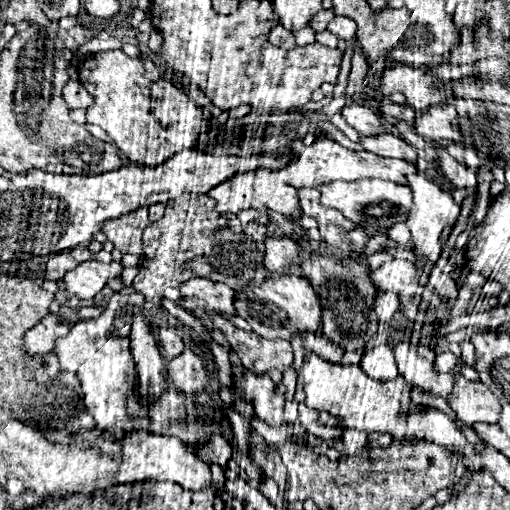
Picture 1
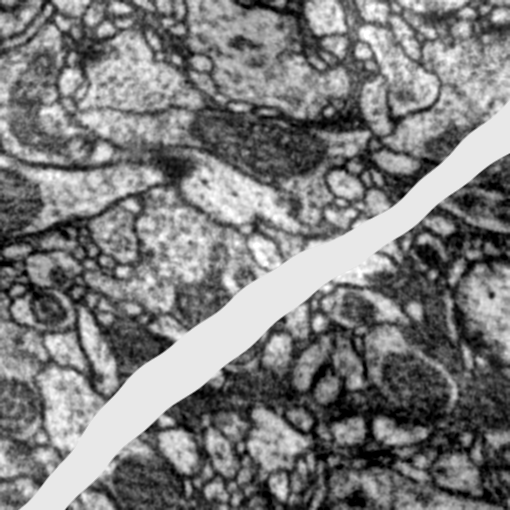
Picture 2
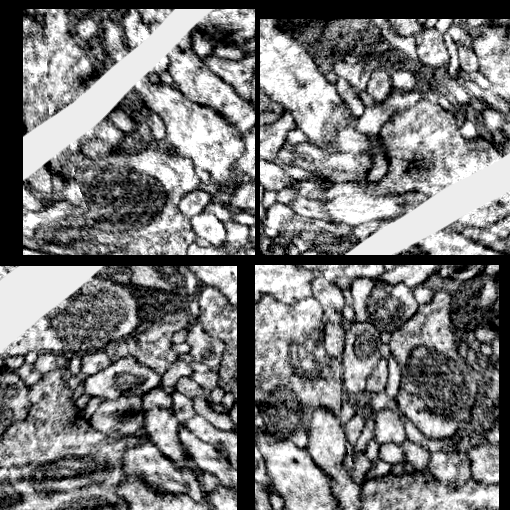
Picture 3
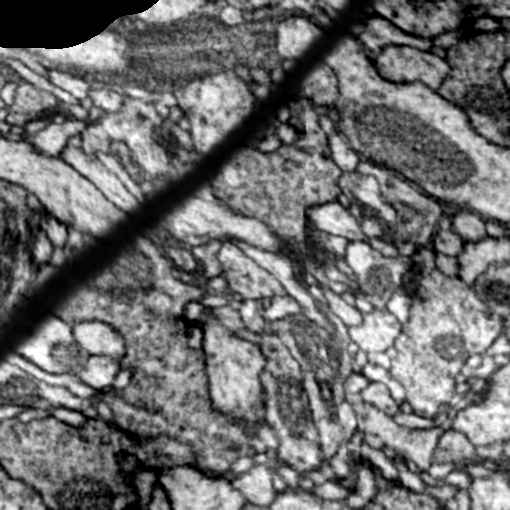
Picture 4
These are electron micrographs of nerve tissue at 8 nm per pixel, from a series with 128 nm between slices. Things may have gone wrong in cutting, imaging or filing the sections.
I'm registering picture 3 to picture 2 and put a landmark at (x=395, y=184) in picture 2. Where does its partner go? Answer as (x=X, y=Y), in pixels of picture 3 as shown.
(x=238, y=214)

